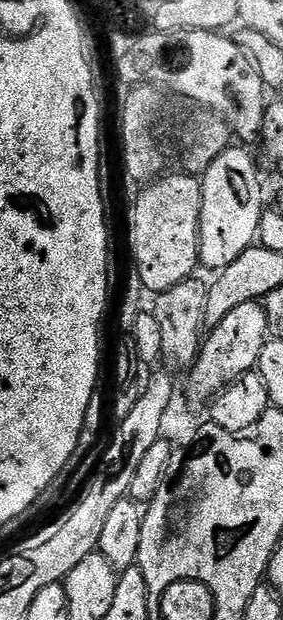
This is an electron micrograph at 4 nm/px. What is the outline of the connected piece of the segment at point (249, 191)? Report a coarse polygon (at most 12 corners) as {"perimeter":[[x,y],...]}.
{"perimeter":[[228,148],[203,169],[200,264],[219,270],[257,243],[260,172]]}

